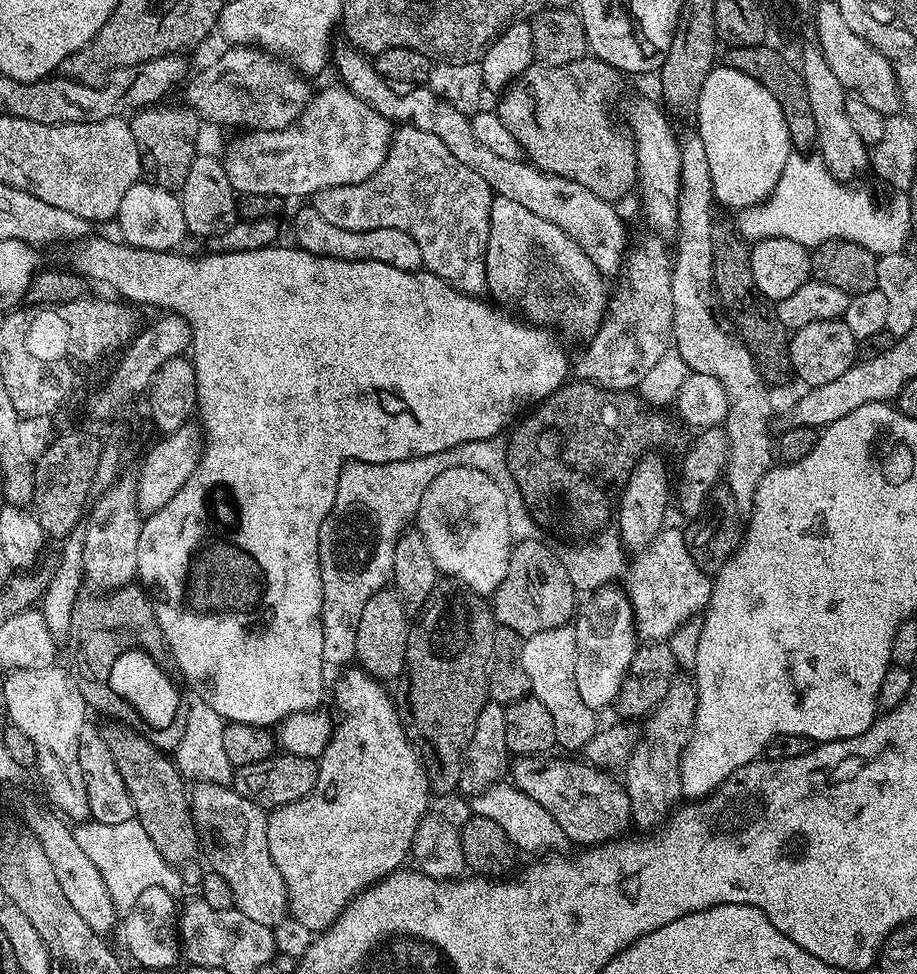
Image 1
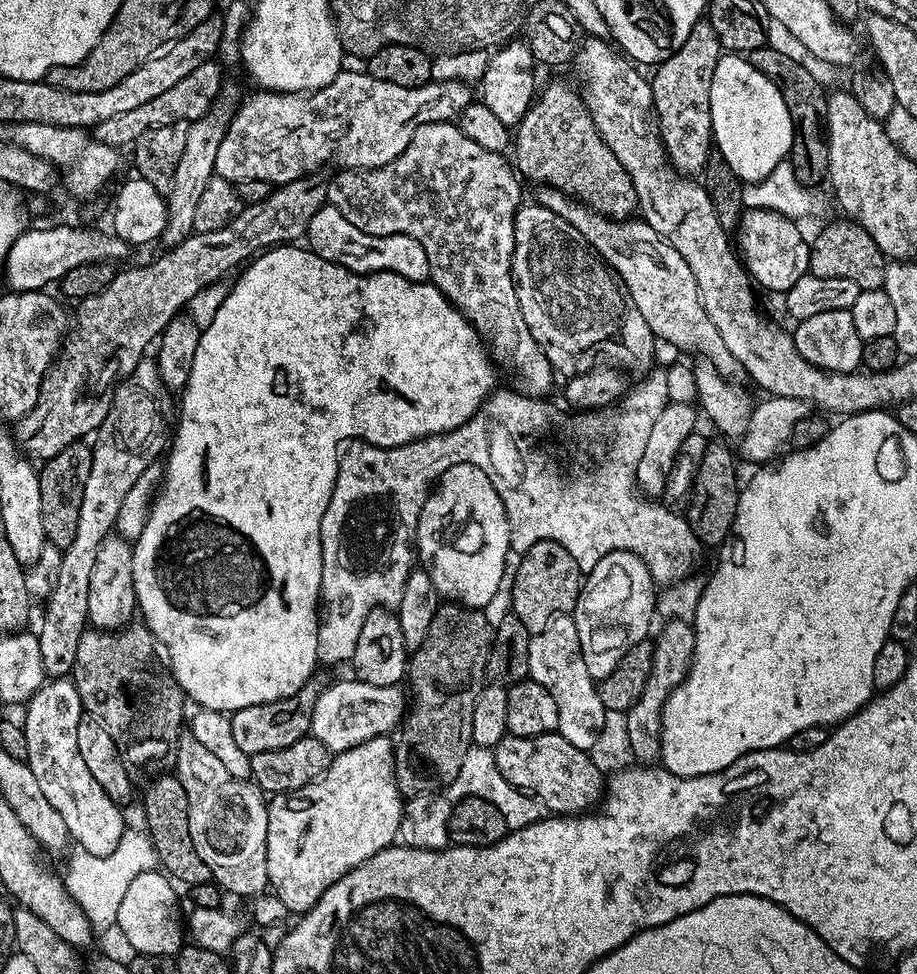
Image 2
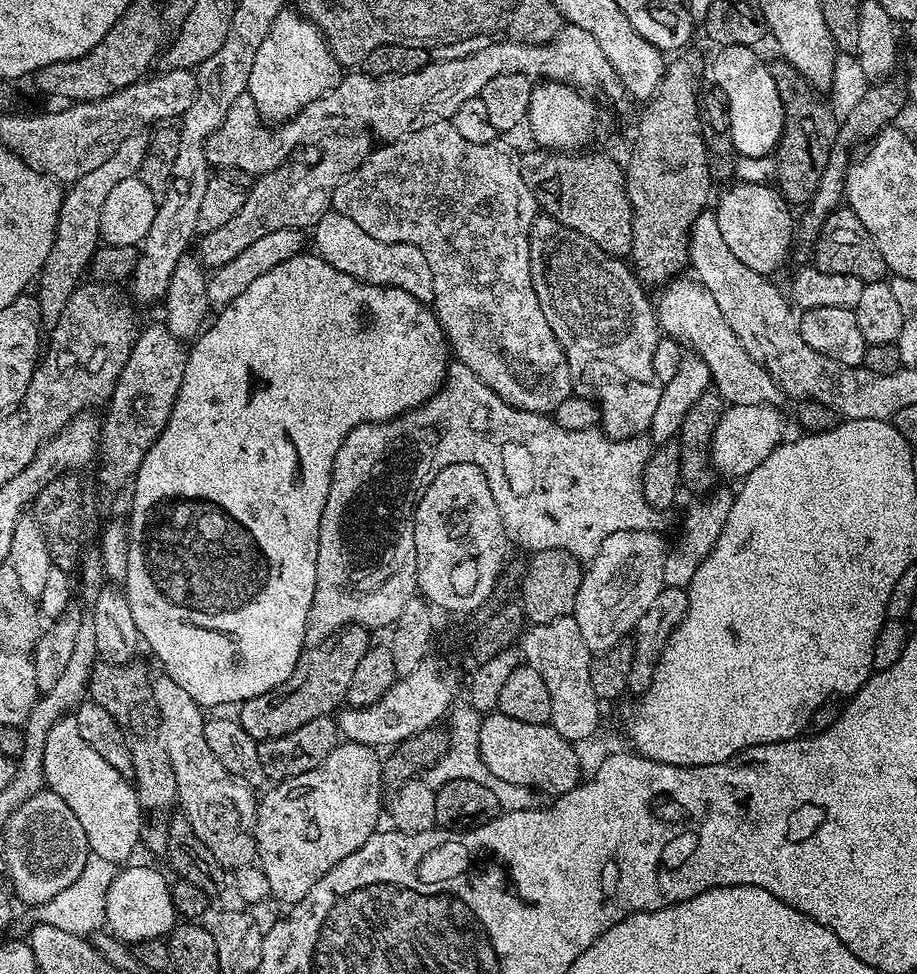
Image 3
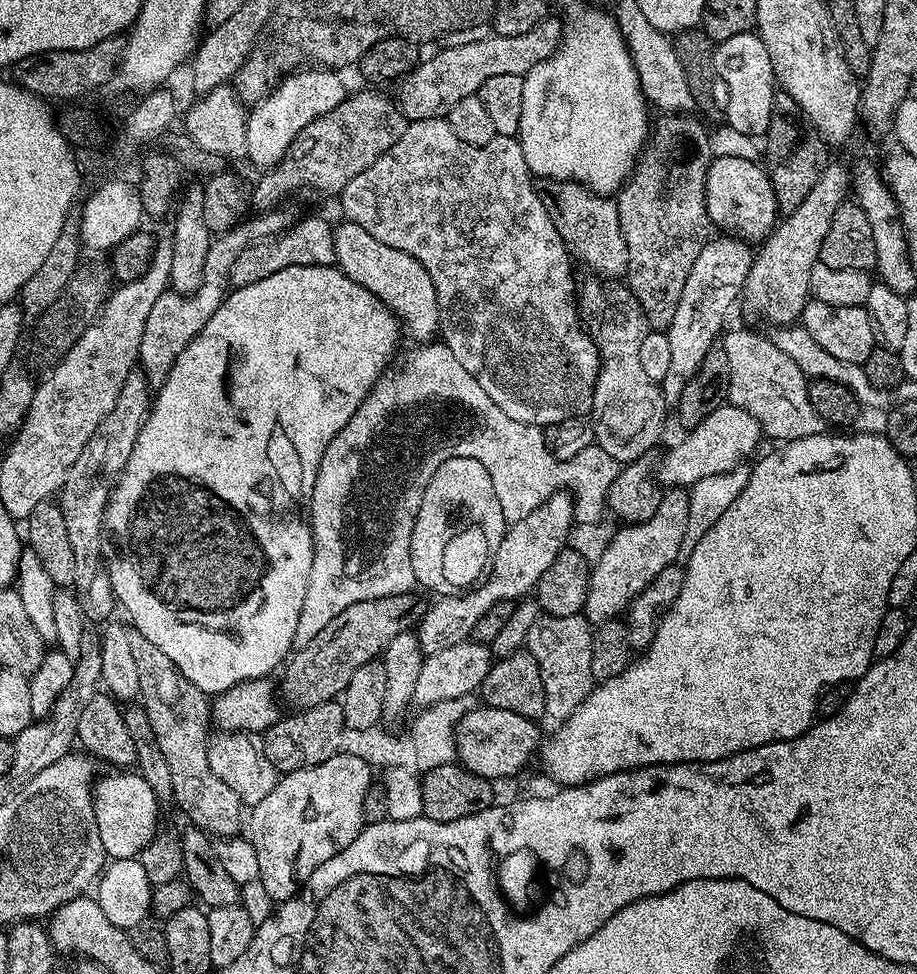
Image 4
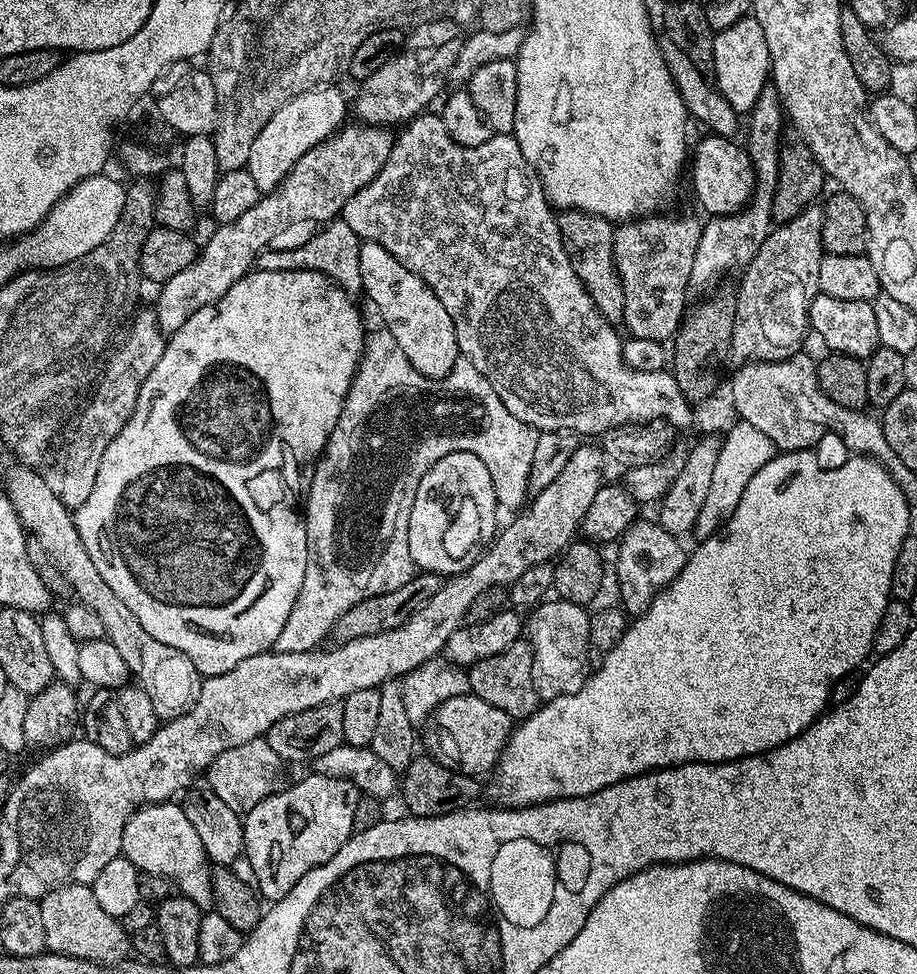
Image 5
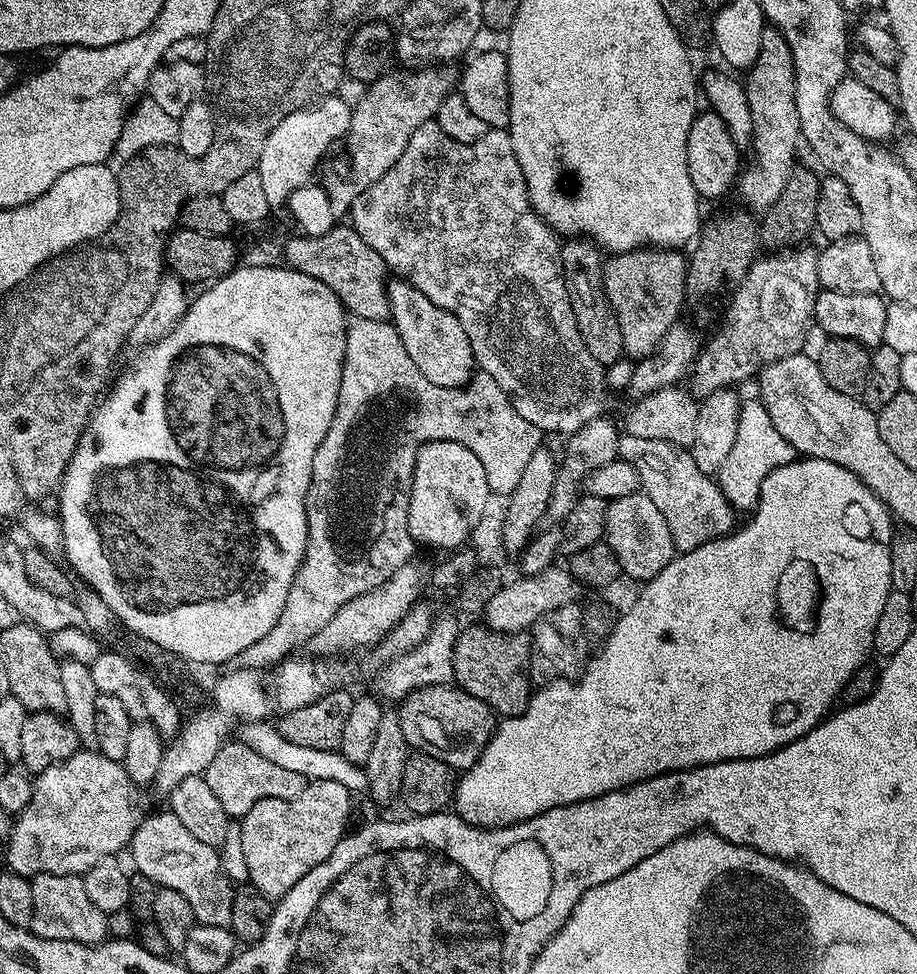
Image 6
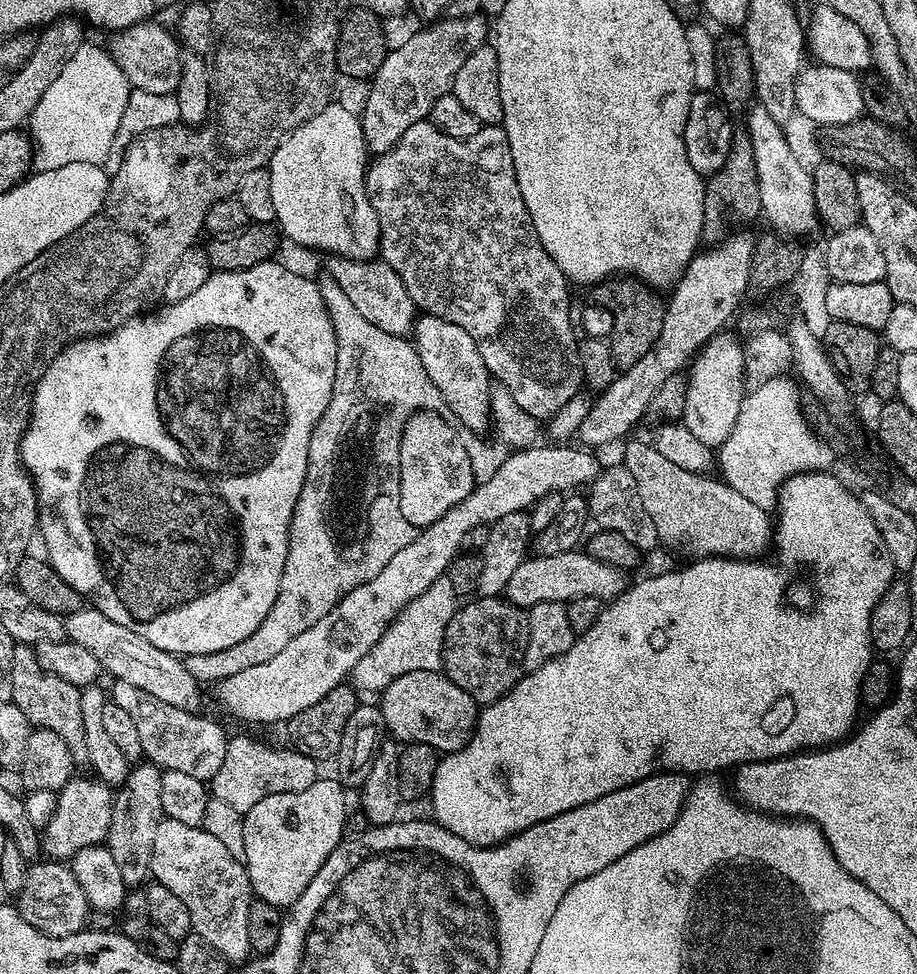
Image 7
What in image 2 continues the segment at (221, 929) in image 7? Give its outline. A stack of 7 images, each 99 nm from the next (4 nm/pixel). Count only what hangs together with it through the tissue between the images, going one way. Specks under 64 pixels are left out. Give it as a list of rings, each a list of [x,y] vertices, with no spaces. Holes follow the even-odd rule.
[[[68,678],[49,679],[29,698],[23,712],[28,751],[26,763],[30,770],[34,770],[34,778],[38,778],[42,794],[46,794],[50,806],[62,814],[69,837],[79,847],[95,856],[110,854],[114,846],[118,846],[126,824],[120,813],[123,812],[121,805],[110,799],[98,782],[94,782],[94,774],[90,774],[86,762],[82,762],[82,754],[78,750],[78,722],[85,715],[85,710],[76,685]]]

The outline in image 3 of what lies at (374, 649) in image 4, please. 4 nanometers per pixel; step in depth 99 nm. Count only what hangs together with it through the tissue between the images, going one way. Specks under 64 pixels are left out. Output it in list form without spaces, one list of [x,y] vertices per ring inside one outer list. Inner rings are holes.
[[[348,625],[321,644],[305,647],[304,653],[298,658],[298,666],[294,666],[294,674],[290,674],[286,682],[239,705],[238,719],[242,730],[246,730],[246,734],[257,742],[282,738],[282,734],[290,734],[290,730],[306,726],[306,722],[313,718],[335,713],[336,703],[347,697],[350,678],[354,678],[354,670],[358,670],[362,654],[366,654],[368,647],[371,647],[372,638],[369,636],[369,631],[363,625]]]

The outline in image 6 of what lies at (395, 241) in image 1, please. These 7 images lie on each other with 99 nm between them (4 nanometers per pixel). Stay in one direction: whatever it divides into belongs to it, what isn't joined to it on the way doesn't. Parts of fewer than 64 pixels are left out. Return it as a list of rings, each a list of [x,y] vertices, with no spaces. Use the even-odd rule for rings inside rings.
[[[392,278],[387,285],[390,323],[398,330],[398,338],[402,338],[406,354],[410,354],[410,362],[414,362],[434,386],[463,388],[471,381],[477,363],[472,357],[470,338],[466,338],[466,330],[462,330],[462,322],[458,322],[454,314],[442,310],[442,306],[434,306],[434,302],[408,280]]]

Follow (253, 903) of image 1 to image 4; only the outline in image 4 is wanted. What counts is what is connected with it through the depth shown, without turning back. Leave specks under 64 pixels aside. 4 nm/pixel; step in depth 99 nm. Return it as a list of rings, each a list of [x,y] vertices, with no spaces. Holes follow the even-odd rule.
[[[131,631],[130,647],[134,653],[134,663],[138,670],[139,703],[144,713],[150,718],[150,726],[154,730],[156,745],[166,758],[166,766],[170,766],[170,782],[172,783],[172,800],[186,815],[195,827],[201,828],[213,838],[235,837],[241,831],[240,811],[242,805],[238,794],[226,786],[210,770],[208,742],[210,731],[210,696],[198,690],[198,686],[190,683],[154,646],[138,631]]]

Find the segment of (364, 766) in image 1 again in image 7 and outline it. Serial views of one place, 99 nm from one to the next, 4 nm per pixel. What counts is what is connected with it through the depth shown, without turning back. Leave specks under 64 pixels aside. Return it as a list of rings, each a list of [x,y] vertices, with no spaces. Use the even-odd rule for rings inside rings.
[[[318,778],[306,790],[270,794],[270,798],[262,798],[258,806],[243,813],[242,863],[248,871],[255,899],[287,910],[302,898],[302,890],[314,882],[314,874],[322,870],[326,858],[345,839],[348,808],[344,805],[344,795],[346,789],[339,779]]]

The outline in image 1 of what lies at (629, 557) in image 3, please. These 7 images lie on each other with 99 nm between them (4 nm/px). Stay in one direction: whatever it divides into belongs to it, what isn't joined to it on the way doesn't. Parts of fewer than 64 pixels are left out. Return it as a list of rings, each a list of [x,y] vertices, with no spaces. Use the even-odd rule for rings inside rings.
[[[604,588],[592,600],[592,620],[575,621],[578,654],[574,662],[574,682],[582,702],[593,710],[615,705],[616,695],[624,681],[626,670],[638,647],[638,635],[633,621],[629,597],[616,588]]]

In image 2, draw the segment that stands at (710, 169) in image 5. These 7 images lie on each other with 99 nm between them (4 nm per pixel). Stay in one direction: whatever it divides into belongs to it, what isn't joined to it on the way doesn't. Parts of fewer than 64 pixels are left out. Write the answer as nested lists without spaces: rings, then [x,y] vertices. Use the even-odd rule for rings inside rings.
[[[749,208],[740,218],[738,255],[753,281],[768,292],[788,292],[798,278],[809,275],[810,244],[806,236],[804,240],[796,224],[799,223],[793,217],[783,216],[769,208]]]

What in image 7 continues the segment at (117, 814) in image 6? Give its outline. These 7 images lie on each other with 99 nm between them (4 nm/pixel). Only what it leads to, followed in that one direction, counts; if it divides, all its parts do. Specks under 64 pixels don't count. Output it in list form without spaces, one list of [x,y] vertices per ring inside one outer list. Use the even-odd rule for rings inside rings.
[[[91,775],[79,776],[69,780],[60,789],[56,797],[56,809],[52,812],[50,822],[42,829],[43,855],[57,862],[67,861],[80,850],[86,850],[95,844],[104,844],[108,839],[113,789],[99,778]]]

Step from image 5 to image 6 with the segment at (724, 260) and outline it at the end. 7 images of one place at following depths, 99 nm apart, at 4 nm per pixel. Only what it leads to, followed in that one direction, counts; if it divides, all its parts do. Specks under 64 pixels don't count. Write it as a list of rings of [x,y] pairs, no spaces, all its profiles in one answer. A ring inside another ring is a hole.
[[[765,27],[762,46],[758,58],[754,58],[751,68],[747,69],[746,98],[750,102],[750,122],[752,123],[752,143],[750,153],[756,159],[756,168],[745,167],[738,177],[740,200],[745,209],[756,214],[767,212],[778,194],[786,190],[786,178],[797,167],[796,143],[801,143],[798,106],[794,102],[794,64],[790,58],[790,46],[784,35],[775,27]]]

